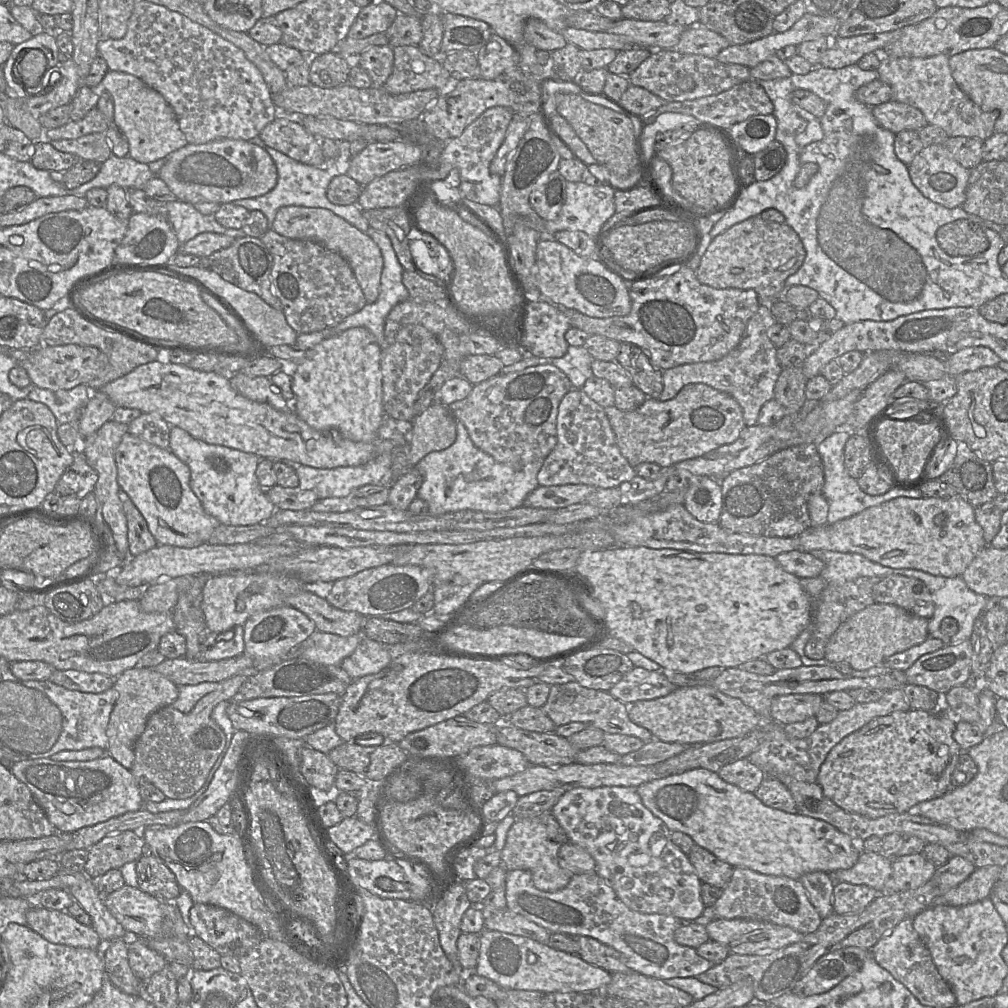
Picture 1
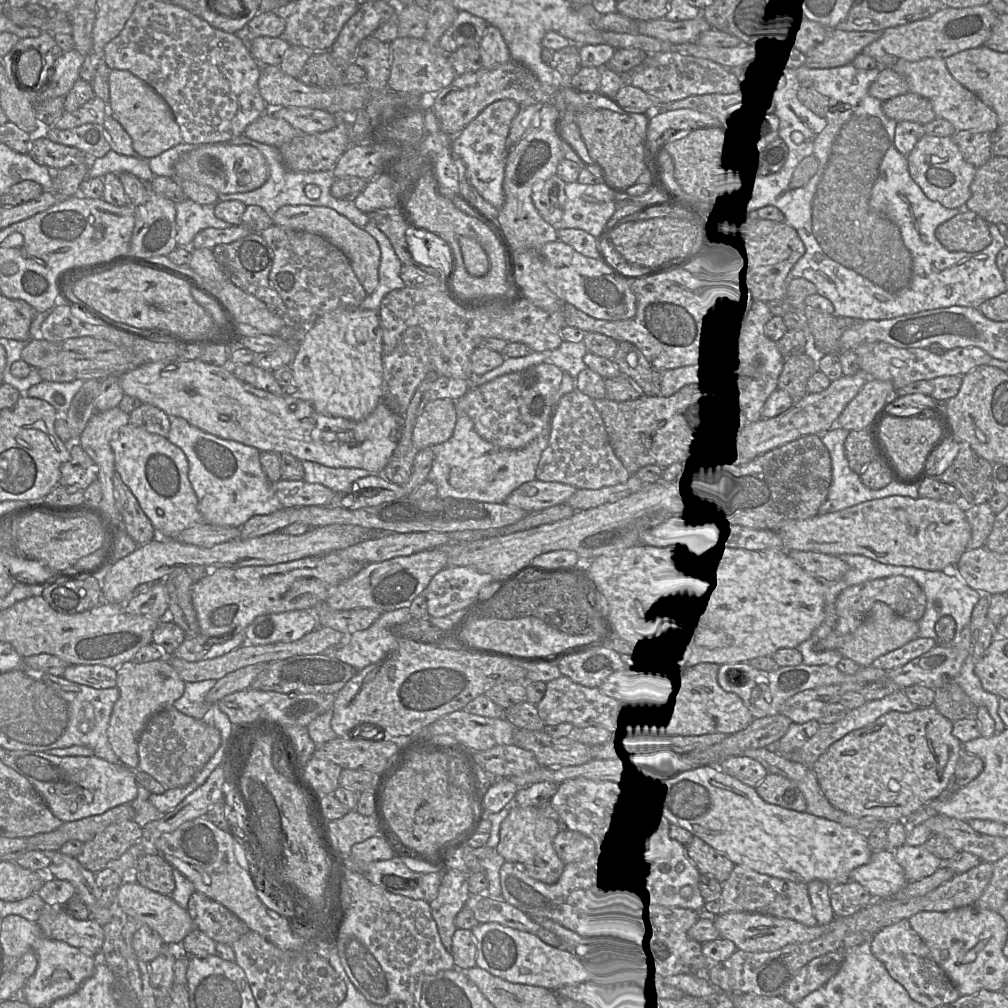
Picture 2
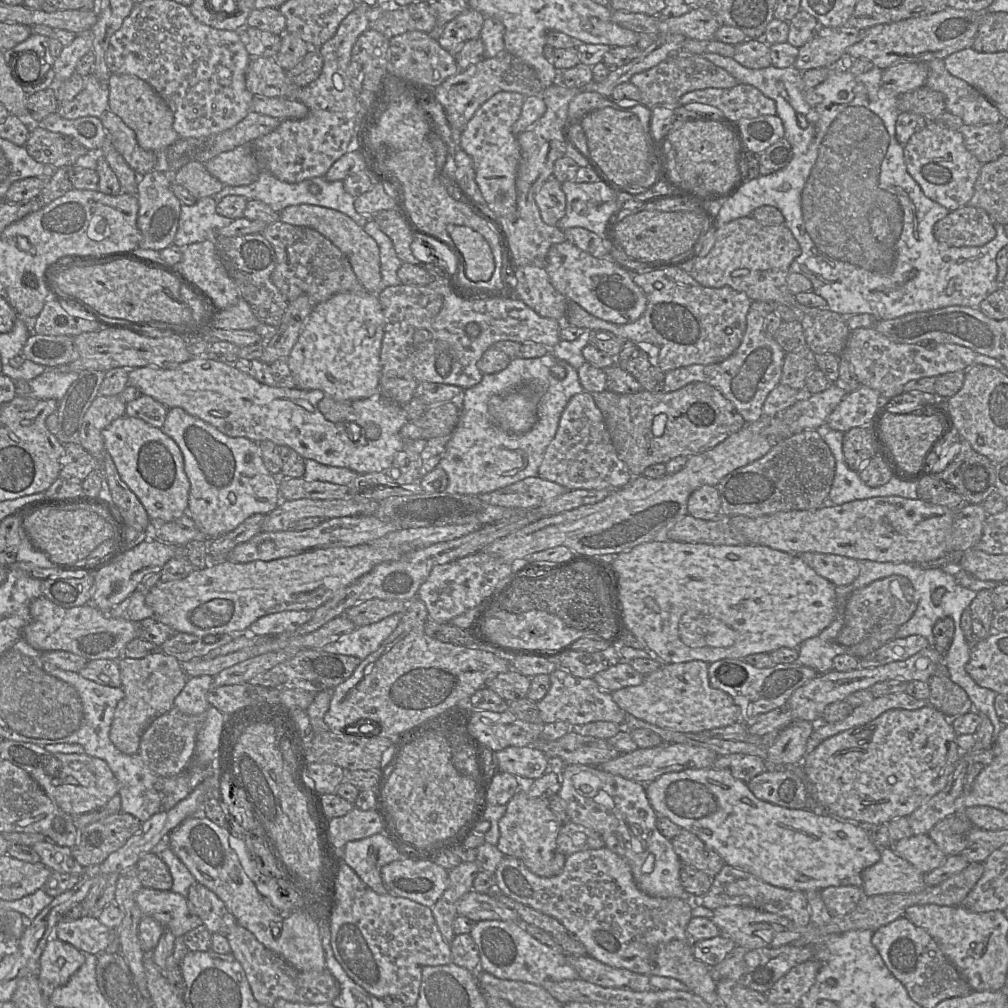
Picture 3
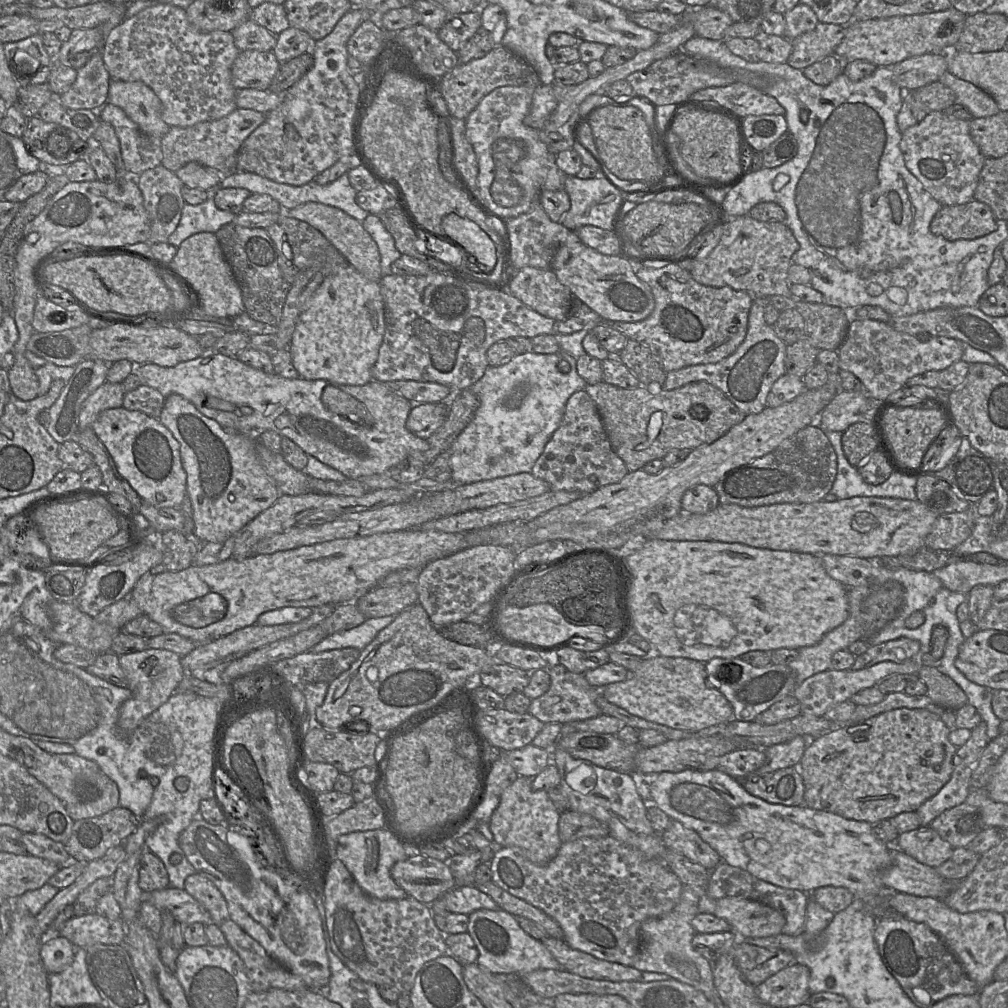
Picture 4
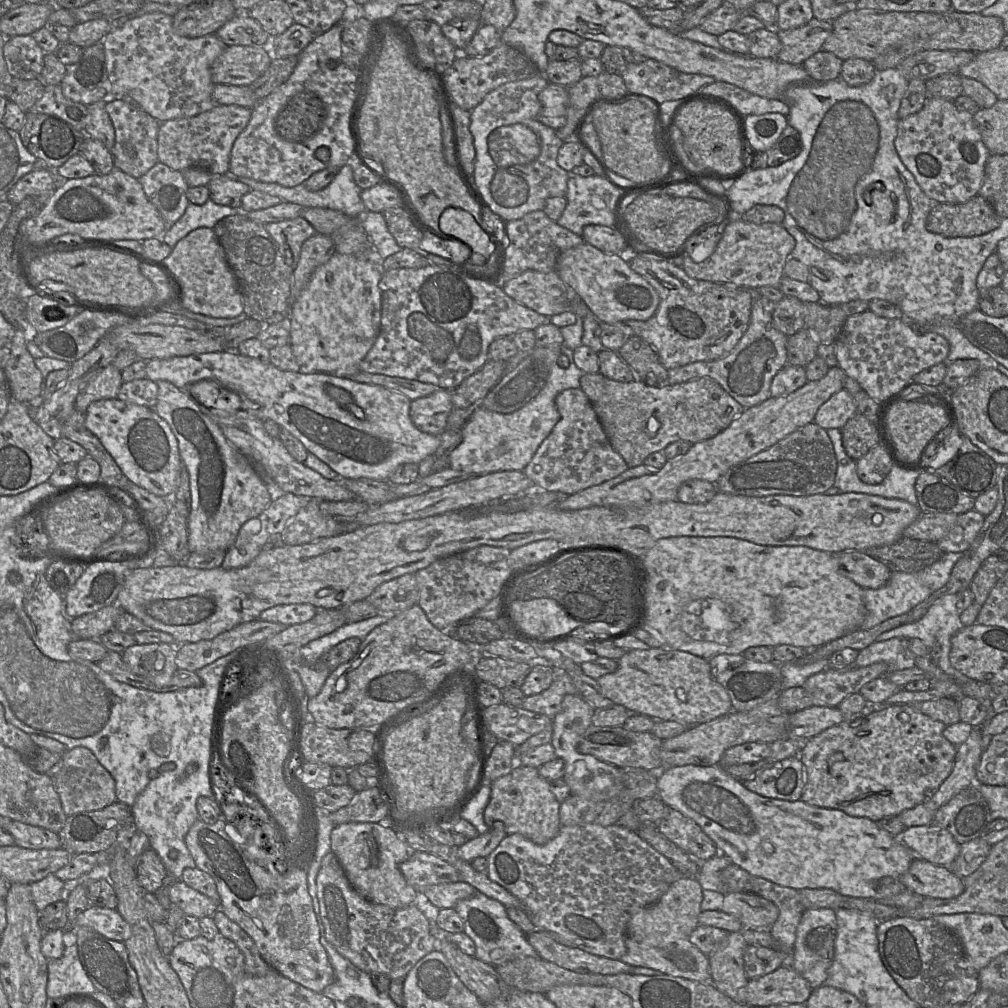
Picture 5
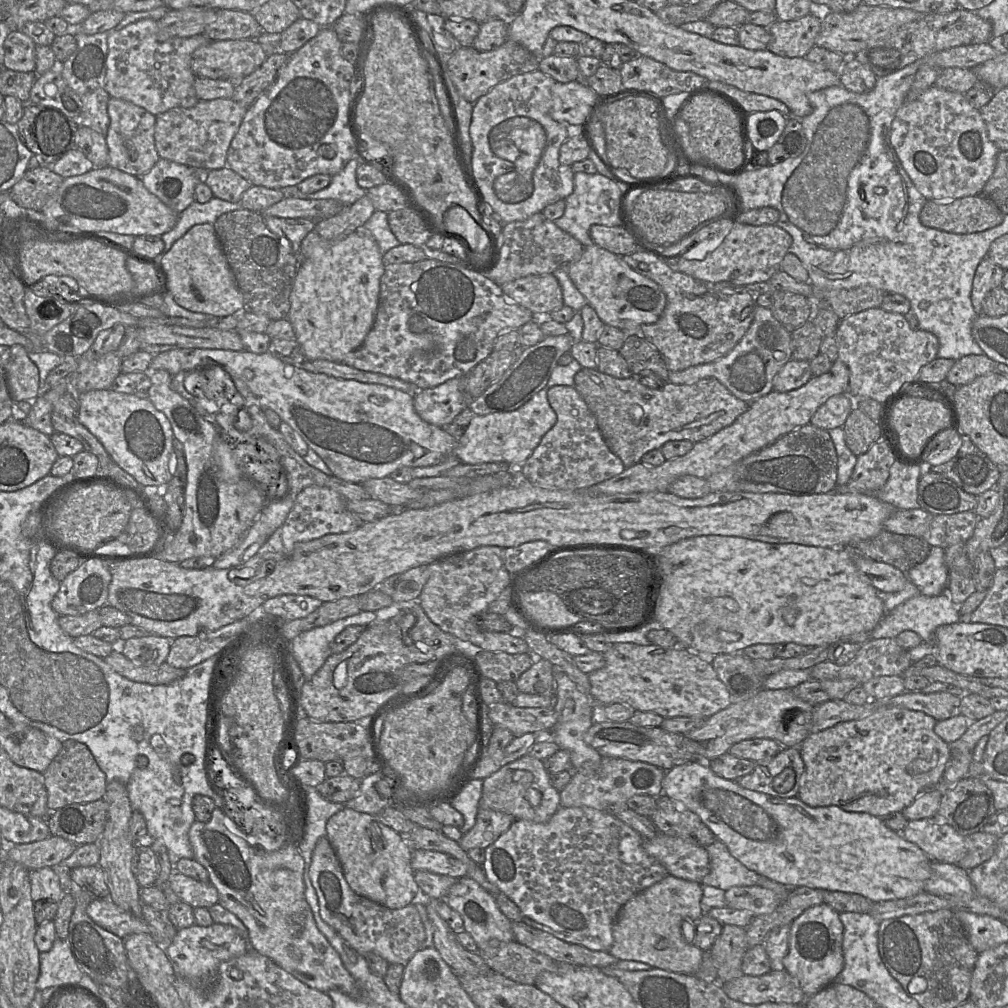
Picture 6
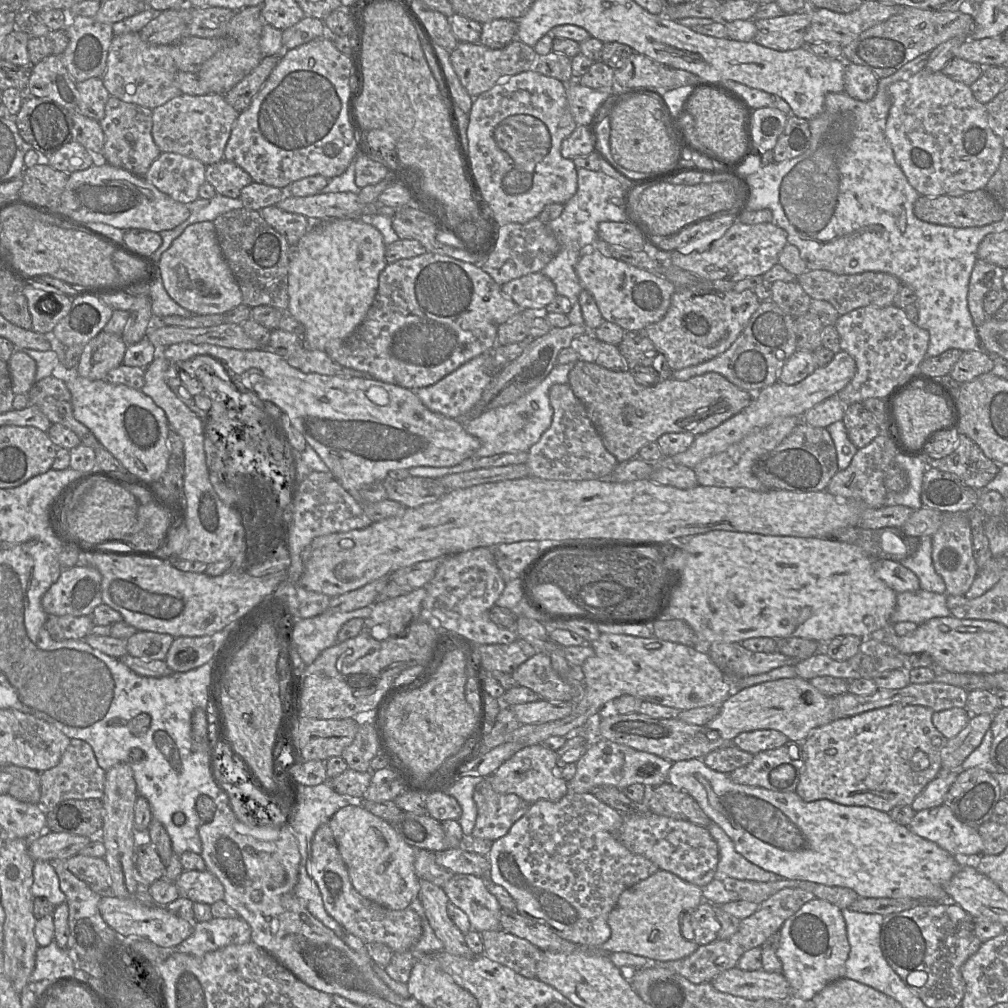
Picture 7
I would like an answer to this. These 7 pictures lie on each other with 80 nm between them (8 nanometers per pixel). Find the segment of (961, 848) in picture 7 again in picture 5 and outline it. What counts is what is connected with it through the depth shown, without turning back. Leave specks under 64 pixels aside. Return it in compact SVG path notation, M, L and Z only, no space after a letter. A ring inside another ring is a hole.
M935 822L905 828L900 840L915 857L945 867L960 853L960 844L952 834Z

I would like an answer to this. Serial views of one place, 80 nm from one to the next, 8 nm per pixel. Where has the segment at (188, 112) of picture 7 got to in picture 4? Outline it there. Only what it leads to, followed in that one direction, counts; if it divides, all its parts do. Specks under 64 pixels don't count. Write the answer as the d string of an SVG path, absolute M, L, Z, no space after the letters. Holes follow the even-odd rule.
M236 108L230 114L212 121L205 121L188 127L170 127L168 133L161 138L162 161L161 165L172 172L176 172L189 162L217 169L223 175L230 175L237 171L236 155L246 138L260 126L266 118L266 114L252 109Z

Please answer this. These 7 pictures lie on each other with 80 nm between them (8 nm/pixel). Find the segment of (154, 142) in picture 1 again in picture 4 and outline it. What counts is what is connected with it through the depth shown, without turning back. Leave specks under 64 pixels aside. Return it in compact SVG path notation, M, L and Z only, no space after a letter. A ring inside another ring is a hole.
M110 78L108 102L121 108L149 136L162 138L170 130L170 126L162 119L161 100L141 81Z

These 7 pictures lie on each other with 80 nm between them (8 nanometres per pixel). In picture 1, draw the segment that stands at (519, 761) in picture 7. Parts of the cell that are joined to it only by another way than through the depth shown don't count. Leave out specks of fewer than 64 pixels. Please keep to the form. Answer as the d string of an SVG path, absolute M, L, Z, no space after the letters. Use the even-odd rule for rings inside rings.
M539 818L516 819L510 827L506 842L501 850L501 859L507 870L524 870L530 873L536 888L545 892L563 889L569 883L572 873L559 865L558 850L560 844L552 840L546 826Z

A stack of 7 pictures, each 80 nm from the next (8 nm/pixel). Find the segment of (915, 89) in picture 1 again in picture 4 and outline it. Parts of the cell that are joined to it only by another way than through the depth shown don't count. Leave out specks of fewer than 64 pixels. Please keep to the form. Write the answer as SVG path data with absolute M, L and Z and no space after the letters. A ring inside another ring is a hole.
M949 71L945 72L939 81L955 93L956 103L963 105L973 118L990 117L1001 111L991 95Z

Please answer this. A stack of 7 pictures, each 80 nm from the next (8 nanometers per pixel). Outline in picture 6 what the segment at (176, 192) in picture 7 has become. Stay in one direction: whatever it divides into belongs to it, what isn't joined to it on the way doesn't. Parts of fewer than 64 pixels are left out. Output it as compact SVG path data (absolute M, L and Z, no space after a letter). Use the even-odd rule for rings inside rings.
M162 158L139 178L150 193L177 214L194 202L195 186L200 182L193 168Z

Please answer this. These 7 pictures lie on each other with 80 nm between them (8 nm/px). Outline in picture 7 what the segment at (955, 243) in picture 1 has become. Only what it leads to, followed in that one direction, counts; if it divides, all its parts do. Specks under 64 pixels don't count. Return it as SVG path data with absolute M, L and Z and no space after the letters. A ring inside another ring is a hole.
M986 189L960 196L920 196L914 214L922 221L943 226L980 227L1000 221L1005 209Z

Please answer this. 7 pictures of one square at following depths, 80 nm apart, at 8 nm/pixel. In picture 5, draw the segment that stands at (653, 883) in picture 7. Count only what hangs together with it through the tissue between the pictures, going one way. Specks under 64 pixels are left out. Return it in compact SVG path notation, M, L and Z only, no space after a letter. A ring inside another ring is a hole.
M682 877L655 904L635 913L627 926L626 952L621 960L662 974L712 983L709 957L690 941L691 933L699 925L703 891L696 878Z

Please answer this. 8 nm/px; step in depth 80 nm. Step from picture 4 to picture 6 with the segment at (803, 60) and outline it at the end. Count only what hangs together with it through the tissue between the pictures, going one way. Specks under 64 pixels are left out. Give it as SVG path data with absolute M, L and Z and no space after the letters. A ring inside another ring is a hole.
M813 6L813 12L802 18L792 21L776 20L768 27L770 34L770 41L767 49L772 53L787 57L806 57L808 52L816 45L816 38L821 30L821 21L816 16L815 6Z

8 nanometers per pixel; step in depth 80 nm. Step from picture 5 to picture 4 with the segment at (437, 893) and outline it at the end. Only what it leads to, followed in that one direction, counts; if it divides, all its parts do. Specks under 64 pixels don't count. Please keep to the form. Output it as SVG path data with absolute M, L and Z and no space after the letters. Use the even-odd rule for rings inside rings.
M473 885L455 887L443 893L444 904L449 912L471 914L480 909L496 910L499 905Z

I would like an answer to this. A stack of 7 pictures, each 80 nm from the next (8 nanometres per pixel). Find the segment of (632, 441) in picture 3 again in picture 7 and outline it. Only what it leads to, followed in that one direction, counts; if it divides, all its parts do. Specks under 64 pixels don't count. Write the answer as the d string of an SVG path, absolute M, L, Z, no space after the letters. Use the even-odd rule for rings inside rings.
M578 360L568 377L568 385L584 404L603 445L619 463L637 457L643 446L657 442L658 438L665 433L689 433L694 436L704 434L748 407L755 395L755 393L738 388L716 372L708 372L688 380L661 379L653 387L643 387L636 383L632 371L628 369L612 371L595 362Z

